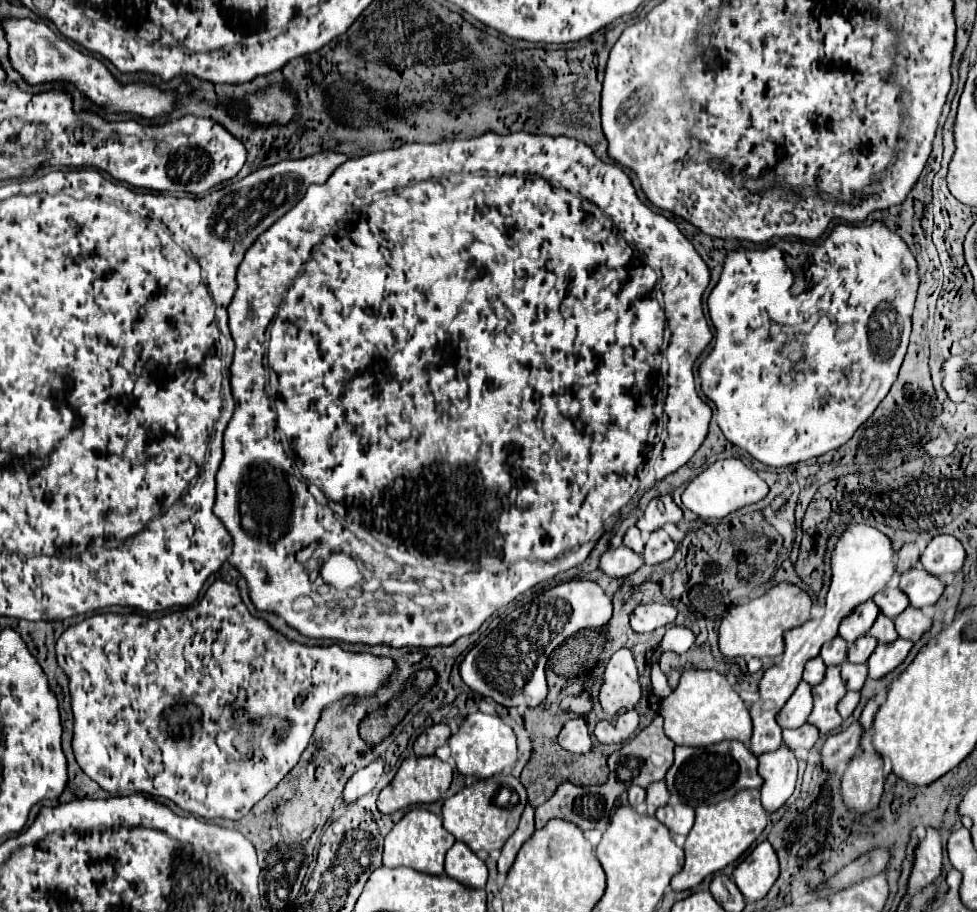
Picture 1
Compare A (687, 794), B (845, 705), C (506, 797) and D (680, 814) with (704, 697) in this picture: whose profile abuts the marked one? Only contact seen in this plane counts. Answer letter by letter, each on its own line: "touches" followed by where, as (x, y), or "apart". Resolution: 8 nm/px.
A: touches (713, 744)
B: apart
C: apart
D: apart

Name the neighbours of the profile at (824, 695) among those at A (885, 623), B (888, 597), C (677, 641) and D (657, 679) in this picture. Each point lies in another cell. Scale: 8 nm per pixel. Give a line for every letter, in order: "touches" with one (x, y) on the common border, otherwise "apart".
A: apart
B: apart
C: apart
D: apart

